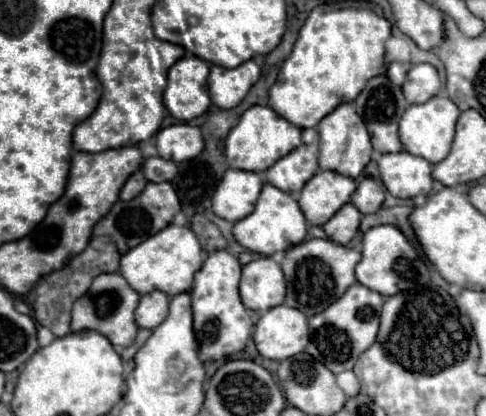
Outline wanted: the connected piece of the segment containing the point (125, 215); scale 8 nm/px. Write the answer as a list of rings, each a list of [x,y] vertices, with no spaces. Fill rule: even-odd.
[[[148,183],[136,199],[116,201],[108,211],[108,215],[94,225],[94,233],[88,247],[80,255],[72,257],[60,271],[54,271],[52,275],[40,279],[40,283],[36,283],[36,287],[28,293],[28,303],[34,309],[34,319],[40,325],[48,327],[56,337],[70,333],[72,303],[88,291],[92,279],[100,273],[118,271],[118,259],[132,247],[140,245],[146,237],[170,225],[172,217],[178,211],[180,211],[180,201],[170,183]]]

